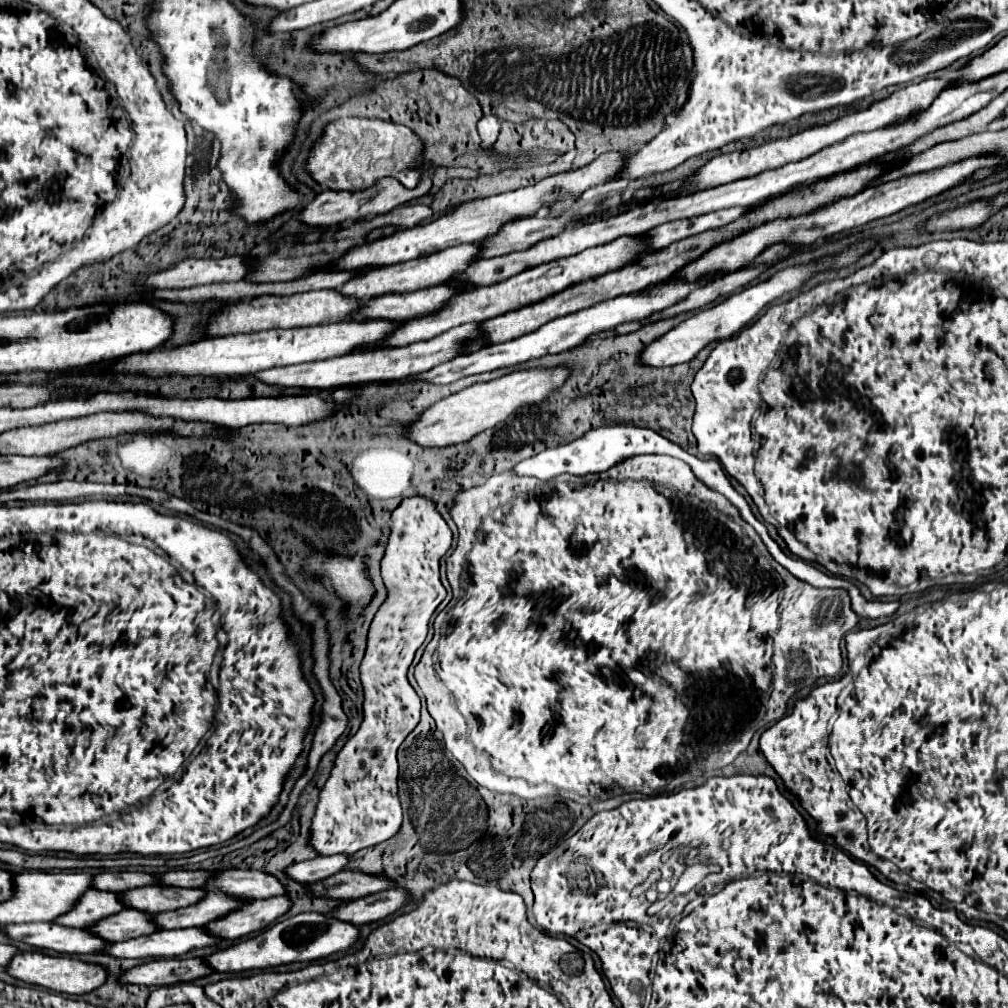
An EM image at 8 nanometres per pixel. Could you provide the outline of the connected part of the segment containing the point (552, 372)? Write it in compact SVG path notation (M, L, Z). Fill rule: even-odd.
M567 365L537 367L537 369L513 371L509 375L503 375L499 379L493 379L487 383L475 383L459 393L449 395L447 399L435 403L433 407L429 407L421 415L421 419L417 419L409 427L407 437L423 447L447 447L447 445L455 445L455 443L465 443L465 439L471 439L477 433L495 427L499 421L505 421L521 405L543 403L545 399L549 399L549 395L553 391L561 389L567 383L571 373L573 373L573 369Z

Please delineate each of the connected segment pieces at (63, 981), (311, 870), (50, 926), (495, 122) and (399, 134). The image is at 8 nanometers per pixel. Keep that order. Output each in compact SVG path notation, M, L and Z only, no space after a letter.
M19 953L15 955L15 959L11 961L11 965L7 967L7 971L31 985L41 985L45 989L57 991L57 993L69 993L69 995L83 995L83 993L91 993L93 989L101 987L107 981L107 969L95 963L85 963L79 961L75 957L51 957L45 953Z
M329 855L329 857L317 857L311 861L301 861L287 869L289 877L301 881L301 883L317 883L321 879L327 879L339 871L343 871L349 863L349 855Z
M25 923L5 927L7 935L35 947L45 947L57 953L99 953L111 943L87 929L63 927L57 923Z
M483 115L477 123L477 131L481 137L481 147L493 147L501 129L501 119L497 115Z
M343 117L327 125L323 137L315 143L315 151L309 157L307 169L317 183L327 189L347 189L361 191L363 187L371 187L375 179L381 177L397 177L405 187L415 187L419 179L419 171L411 169L419 161L423 153L423 145L411 129L387 123L381 119L359 119L359 117Z

